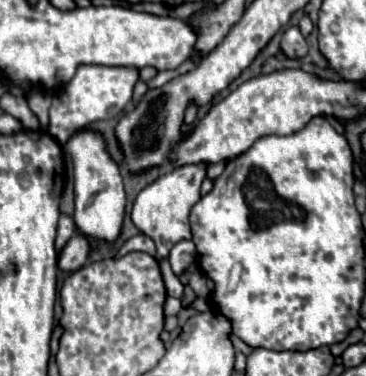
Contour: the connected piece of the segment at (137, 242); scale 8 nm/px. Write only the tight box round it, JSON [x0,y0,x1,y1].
[118,235,156,257]

